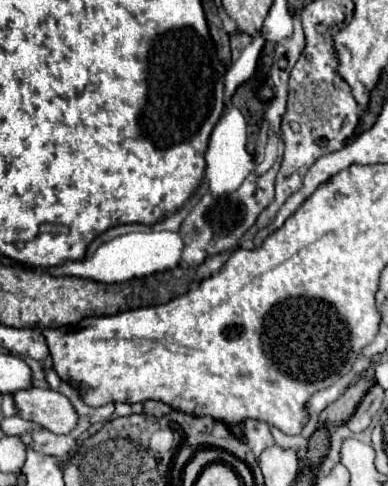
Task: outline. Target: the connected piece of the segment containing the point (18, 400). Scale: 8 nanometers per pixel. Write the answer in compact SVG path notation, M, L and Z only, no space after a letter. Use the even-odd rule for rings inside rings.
M32 387L28 391L20 389L12 395L14 399L14 405L18 409L18 415L22 419L28 419L28 421L34 421L46 429L50 429L52 433L70 433L74 427L76 427L76 411L72 407L72 403L58 391L52 391L52 389L38 389L38 387Z

